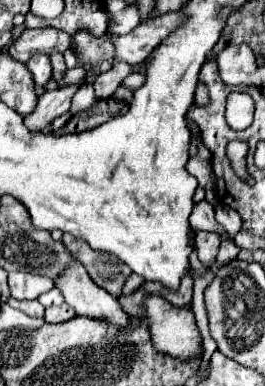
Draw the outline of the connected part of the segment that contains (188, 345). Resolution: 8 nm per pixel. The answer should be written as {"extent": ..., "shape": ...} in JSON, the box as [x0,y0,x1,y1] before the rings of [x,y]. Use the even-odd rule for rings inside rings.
{"extent":[143,294,203,360],"shape":[[[145,294],[143,298],[143,310],[145,310],[145,324],[153,342],[153,348],[165,356],[173,356],[177,360],[191,360],[195,356],[201,354],[203,350],[203,338],[199,334],[197,322],[195,322],[195,314],[193,314],[193,304],[187,304],[183,308],[173,306],[171,302],[167,302],[163,296],[159,294]]]}

